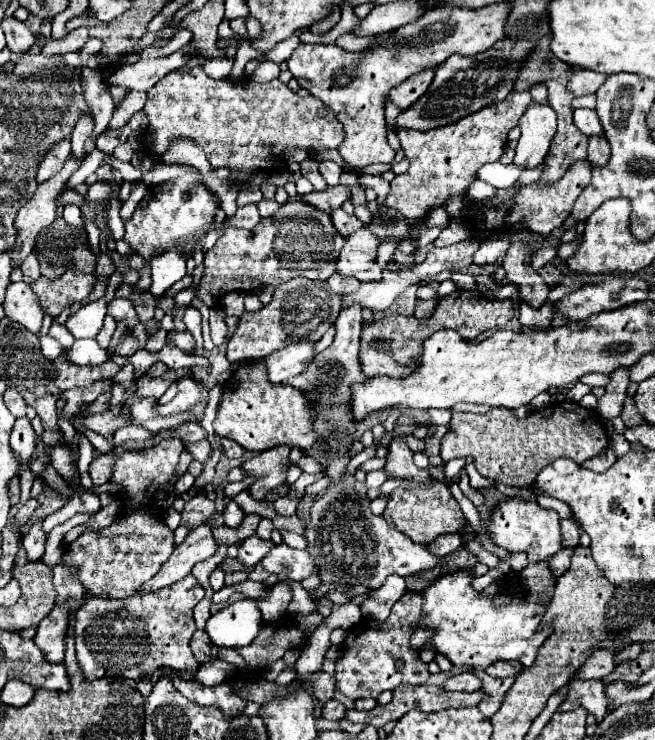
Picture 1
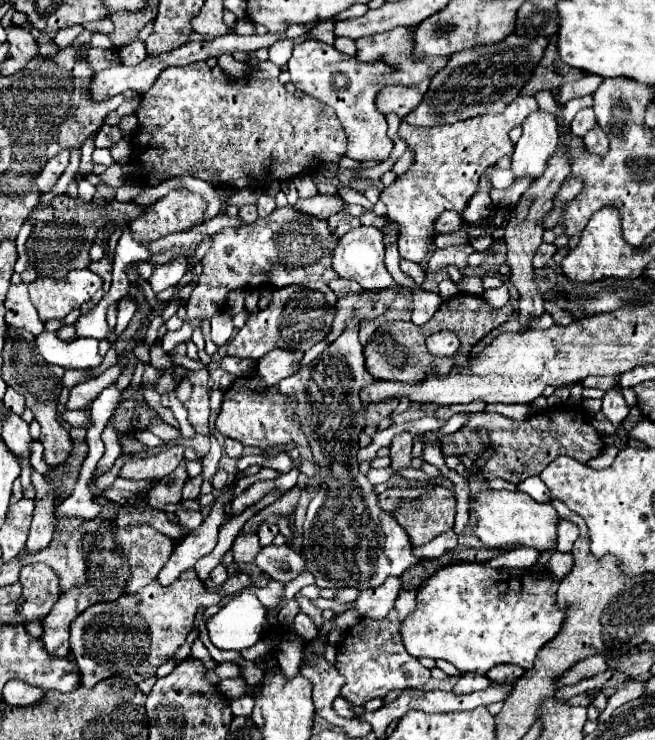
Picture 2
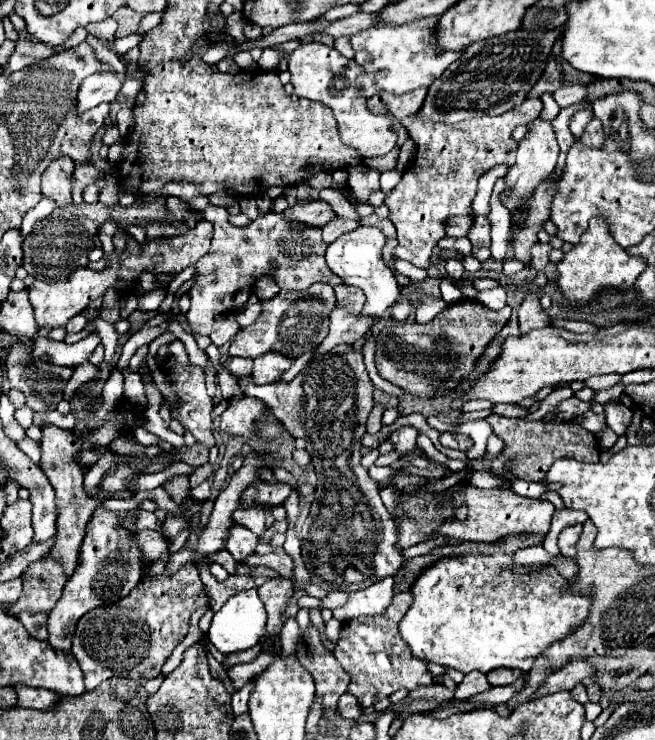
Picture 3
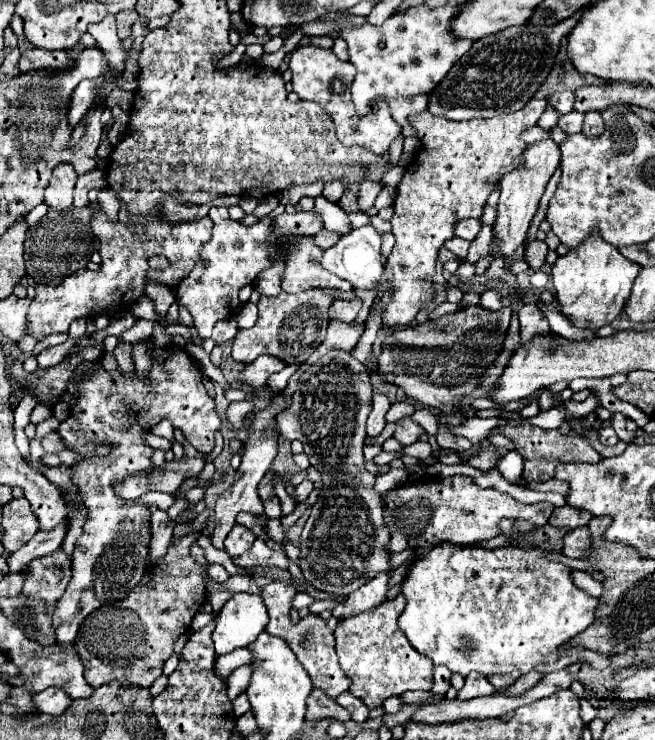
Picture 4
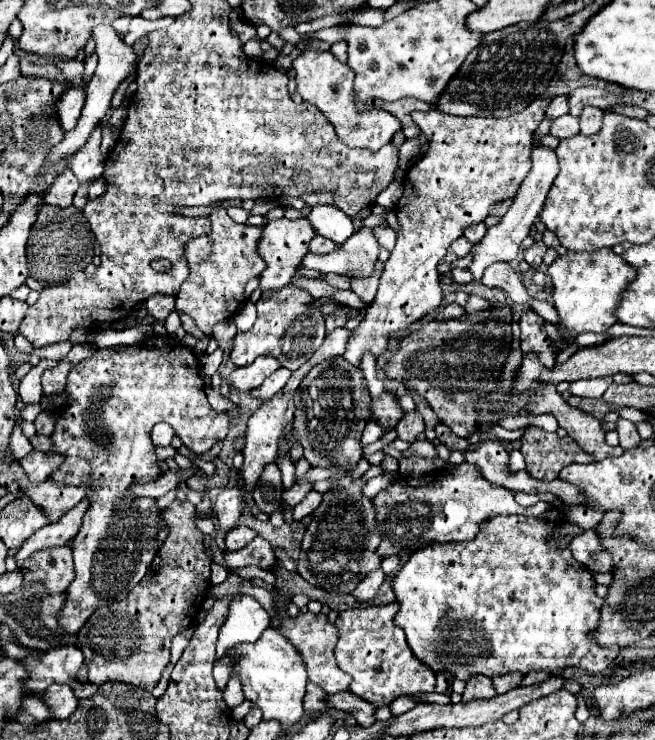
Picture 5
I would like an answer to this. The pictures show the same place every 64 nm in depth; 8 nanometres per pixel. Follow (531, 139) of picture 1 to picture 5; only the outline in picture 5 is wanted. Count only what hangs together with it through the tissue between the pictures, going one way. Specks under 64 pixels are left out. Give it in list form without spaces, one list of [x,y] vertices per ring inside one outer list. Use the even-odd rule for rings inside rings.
[[[534,146],[532,148],[532,168],[528,172],[528,176],[520,182],[516,194],[512,196],[512,204],[510,208],[506,210],[506,214],[502,216],[502,220],[492,226],[486,236],[482,238],[480,244],[474,246],[474,262],[468,266],[472,270],[472,276],[474,280],[480,280],[482,278],[482,272],[494,264],[494,262],[512,262],[518,252],[520,252],[520,244],[522,240],[528,236],[528,230],[532,226],[532,222],[536,220],[538,212],[542,210],[542,204],[546,200],[546,194],[554,182],[554,178],[558,176],[558,160],[556,160],[556,152],[554,148],[548,148],[548,146]]]

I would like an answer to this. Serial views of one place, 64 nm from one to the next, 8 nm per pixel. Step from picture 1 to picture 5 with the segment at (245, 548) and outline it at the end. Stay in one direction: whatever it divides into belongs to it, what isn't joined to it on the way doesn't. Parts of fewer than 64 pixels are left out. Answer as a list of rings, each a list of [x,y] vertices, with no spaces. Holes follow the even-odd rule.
[[[236,526],[226,536],[226,550],[236,552],[236,550],[248,546],[254,538],[256,538],[256,532],[252,528],[248,528],[248,526]]]

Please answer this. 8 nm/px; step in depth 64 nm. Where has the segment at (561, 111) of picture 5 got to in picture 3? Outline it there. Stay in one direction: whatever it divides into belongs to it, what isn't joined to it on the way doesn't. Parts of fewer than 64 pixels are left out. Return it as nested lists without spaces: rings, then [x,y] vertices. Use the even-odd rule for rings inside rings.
[[[568,84],[560,90],[556,90],[552,96],[554,96],[554,100],[558,102],[560,108],[566,108],[570,104],[580,102],[588,94],[588,88],[590,88],[590,84]]]

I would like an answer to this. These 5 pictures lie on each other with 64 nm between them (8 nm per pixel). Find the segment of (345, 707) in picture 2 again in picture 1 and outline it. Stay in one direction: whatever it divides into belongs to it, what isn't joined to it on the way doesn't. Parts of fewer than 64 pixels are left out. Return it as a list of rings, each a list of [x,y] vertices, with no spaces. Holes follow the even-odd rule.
[[[328,700],[328,704],[322,706],[322,718],[330,720],[330,722],[338,722],[344,716],[344,712],[346,712],[346,708],[336,700]]]

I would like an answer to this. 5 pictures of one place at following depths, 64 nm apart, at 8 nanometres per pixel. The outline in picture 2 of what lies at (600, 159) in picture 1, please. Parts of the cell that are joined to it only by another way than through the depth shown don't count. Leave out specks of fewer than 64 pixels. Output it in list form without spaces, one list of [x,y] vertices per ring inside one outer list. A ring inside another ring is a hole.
[[[602,128],[590,130],[590,132],[584,136],[584,142],[586,142],[586,150],[588,150],[590,154],[606,156],[606,152],[608,152],[608,138],[606,138],[606,134],[602,132]]]

